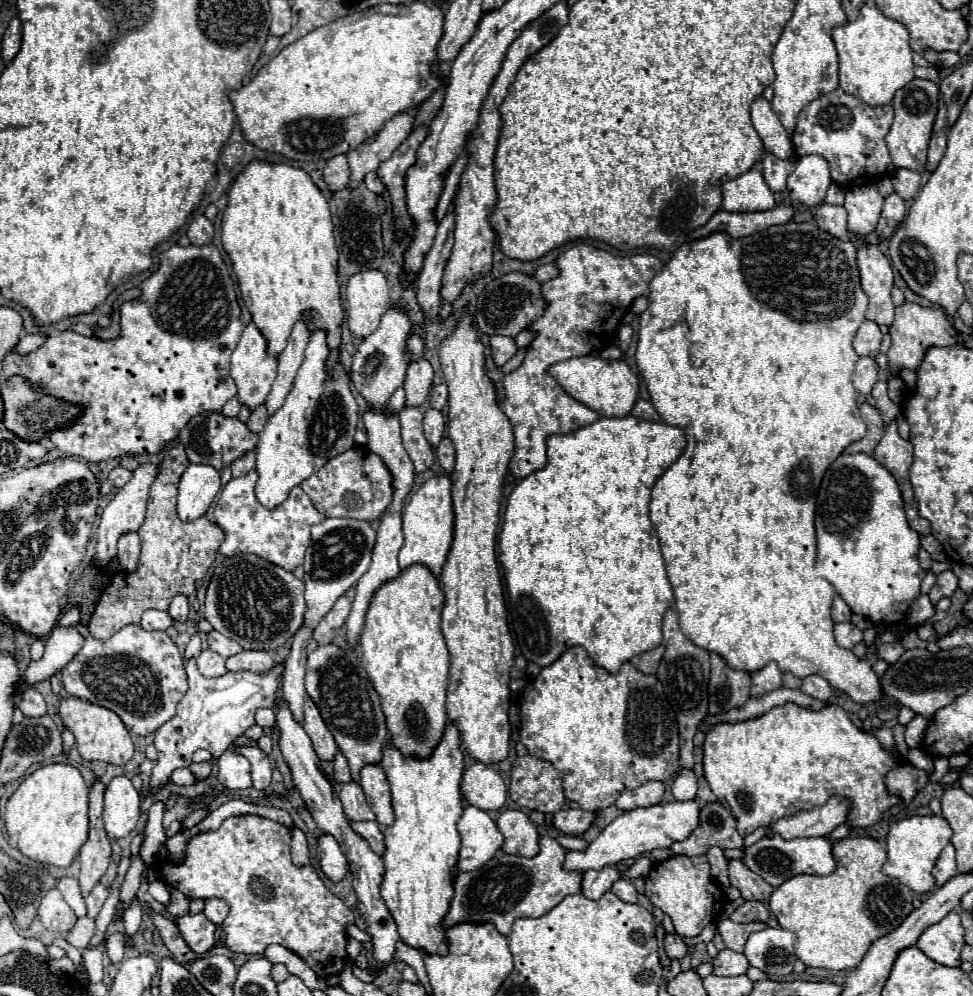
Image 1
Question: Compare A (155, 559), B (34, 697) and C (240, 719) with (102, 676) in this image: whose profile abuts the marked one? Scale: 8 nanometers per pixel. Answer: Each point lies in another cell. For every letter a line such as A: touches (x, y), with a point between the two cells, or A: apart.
A: touches (112, 635)
B: apart
C: touches (179, 700)

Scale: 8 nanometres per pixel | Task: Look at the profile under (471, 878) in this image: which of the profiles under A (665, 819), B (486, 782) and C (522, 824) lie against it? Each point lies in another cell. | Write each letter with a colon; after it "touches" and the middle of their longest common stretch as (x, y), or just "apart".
A: touches (568, 870)
B: apart
C: touches (525, 856)

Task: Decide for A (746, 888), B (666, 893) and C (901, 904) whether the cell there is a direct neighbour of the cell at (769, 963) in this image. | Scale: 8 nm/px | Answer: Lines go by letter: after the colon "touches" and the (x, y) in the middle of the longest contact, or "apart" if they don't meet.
A: apart
B: apart
C: touches (794, 941)

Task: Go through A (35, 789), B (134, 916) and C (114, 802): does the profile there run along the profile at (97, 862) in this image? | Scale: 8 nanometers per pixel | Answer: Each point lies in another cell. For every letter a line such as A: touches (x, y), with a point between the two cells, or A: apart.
A: touches (88, 821)
B: apart
C: touches (102, 819)

